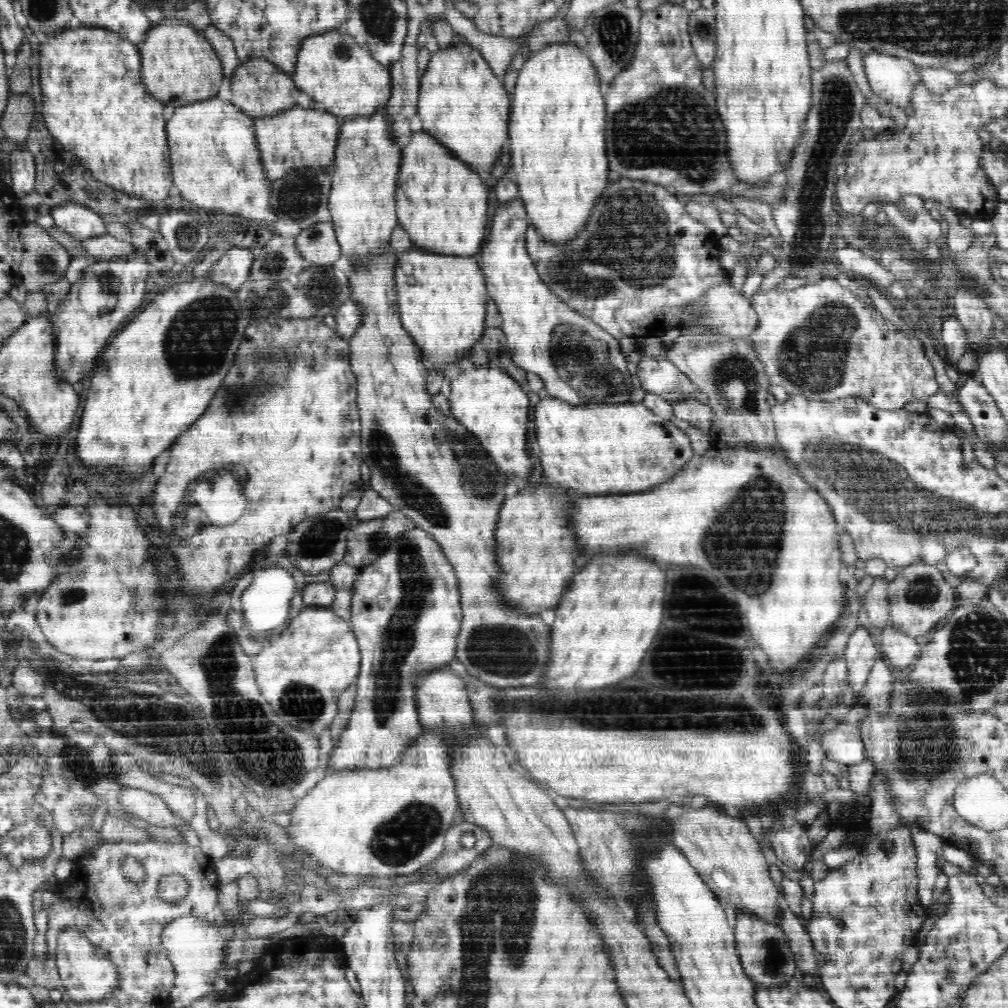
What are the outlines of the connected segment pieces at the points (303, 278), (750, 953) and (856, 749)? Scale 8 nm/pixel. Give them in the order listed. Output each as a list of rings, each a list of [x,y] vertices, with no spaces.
[[[342,256],[332,265],[309,264],[298,274],[298,289],[315,309],[338,309],[351,300],[348,274],[346,258]]]
[[[736,910],[735,941],[741,965],[751,980],[761,988],[776,988],[789,982],[796,972],[797,964],[784,932],[776,924],[759,920],[756,916],[747,916]]]
[[[840,722],[828,730],[820,729],[814,732],[820,734],[825,758],[847,766],[861,763],[865,759],[864,743],[856,725],[849,726]]]

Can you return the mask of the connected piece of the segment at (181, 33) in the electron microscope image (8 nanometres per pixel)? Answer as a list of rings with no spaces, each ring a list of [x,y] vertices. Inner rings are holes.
[[[160,8],[144,13],[151,21],[151,27],[142,42],[142,50],[139,50],[142,60],[141,77],[146,90],[154,98],[166,102],[166,106],[170,106],[170,108],[186,106],[216,96],[224,102],[230,102],[232,93],[229,89],[229,82],[233,77],[234,69],[241,63],[235,51],[234,41],[212,24],[202,33],[186,21],[162,18]]]

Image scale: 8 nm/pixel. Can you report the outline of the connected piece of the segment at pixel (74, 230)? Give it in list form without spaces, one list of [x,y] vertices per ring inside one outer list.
[[[60,204],[51,207],[49,214],[54,218],[55,226],[70,234],[74,239],[82,241],[89,241],[90,238],[100,238],[109,236],[109,228],[106,226],[106,218],[101,218],[98,213],[90,210],[87,206],[82,204]]]

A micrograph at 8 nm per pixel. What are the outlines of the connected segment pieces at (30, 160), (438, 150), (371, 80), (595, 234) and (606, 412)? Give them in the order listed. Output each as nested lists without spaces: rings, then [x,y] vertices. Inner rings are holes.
[[[24,149],[12,151],[9,156],[11,183],[9,190],[18,199],[35,190],[36,164],[31,152]]]
[[[426,132],[412,134],[402,150],[395,210],[414,246],[437,256],[478,256],[488,224],[488,188],[478,180],[480,176],[470,166],[446,154],[446,148],[438,146]]]
[[[338,30],[305,38],[291,77],[297,88],[307,91],[322,109],[343,119],[373,116],[386,108],[392,94],[389,66],[378,62],[353,36]]]
[[[621,178],[606,186],[602,198],[598,198],[598,206],[594,206],[590,226],[586,225],[585,232],[580,234],[582,236],[566,246],[545,244],[530,224],[526,232],[526,250],[550,292],[618,340],[624,336],[663,338],[668,330],[679,329],[685,307],[694,305],[696,298],[704,296],[710,286],[730,276],[718,261],[722,252],[721,238],[690,218],[684,204],[658,184]]]
[[[542,397],[542,400],[536,404],[534,410],[534,430],[536,430],[536,444],[540,448],[540,454],[538,454],[538,460],[540,460],[540,466],[544,468],[545,477],[547,478],[548,484],[553,487],[558,487],[560,489],[570,488],[570,490],[576,490],[573,494],[580,495],[631,495],[634,493],[644,493],[648,492],[650,489],[656,488],[658,485],[662,485],[666,482],[673,480],[676,474],[680,473],[682,469],[685,468],[686,464],[690,462],[693,458],[692,446],[688,435],[684,433],[681,429],[678,429],[670,419],[662,418],[654,411],[650,410],[649,407],[644,406],[643,402],[637,403],[620,403],[620,404],[586,404],[582,406],[570,406],[566,402],[554,402],[555,397],[548,398]]]

